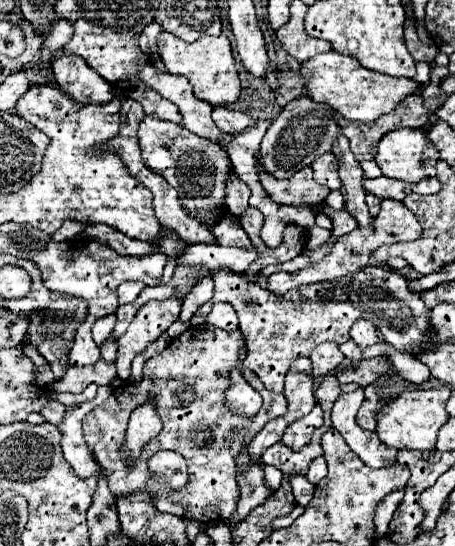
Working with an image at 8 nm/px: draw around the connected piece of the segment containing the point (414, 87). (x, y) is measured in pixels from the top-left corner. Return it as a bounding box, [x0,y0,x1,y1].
[301,50,423,122]

